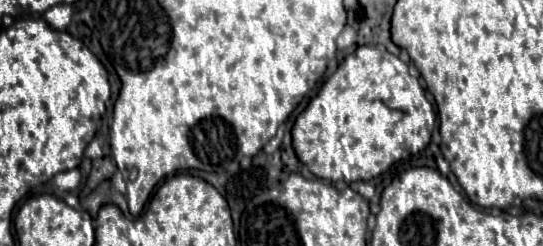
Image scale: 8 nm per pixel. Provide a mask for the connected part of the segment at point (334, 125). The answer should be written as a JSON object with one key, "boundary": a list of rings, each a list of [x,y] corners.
{"boundary":[[[359,46],[349,54],[335,74],[323,84],[319,94],[297,116],[293,126],[293,148],[297,158],[321,180],[345,181],[371,180],[387,172],[395,162],[405,160],[425,150],[431,142],[431,132],[436,125],[433,106],[413,76],[411,68],[399,56],[379,50],[377,46]]]}

